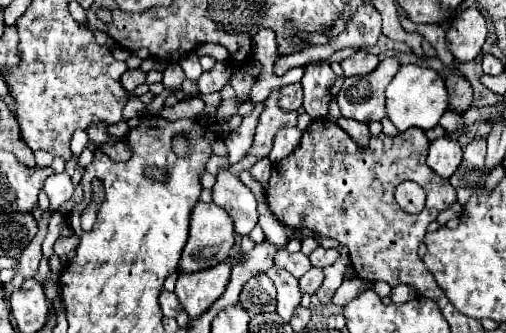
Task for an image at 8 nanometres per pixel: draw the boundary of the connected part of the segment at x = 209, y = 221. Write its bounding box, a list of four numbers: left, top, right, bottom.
[180,202,234,272]

